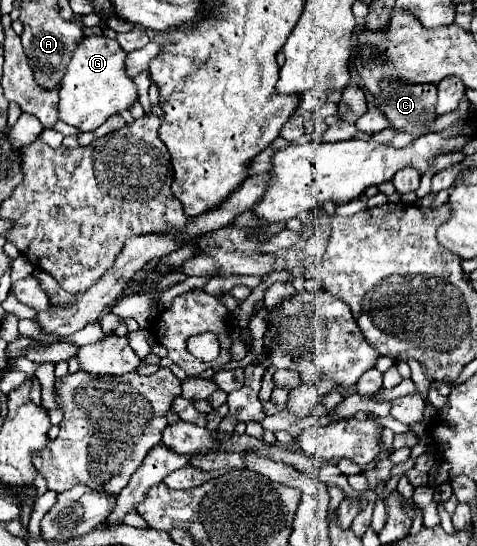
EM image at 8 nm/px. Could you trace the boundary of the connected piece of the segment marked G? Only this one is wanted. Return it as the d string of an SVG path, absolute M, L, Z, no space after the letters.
M96 34L82 38L72 52L66 76L62 76L58 86L58 118L80 132L90 132L104 124L112 114L128 110L138 98L138 92L136 84L126 76L124 58L126 52L118 48L118 42L112 38Z

